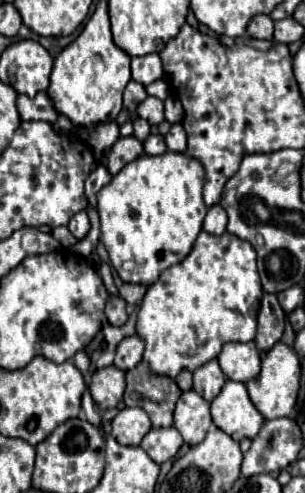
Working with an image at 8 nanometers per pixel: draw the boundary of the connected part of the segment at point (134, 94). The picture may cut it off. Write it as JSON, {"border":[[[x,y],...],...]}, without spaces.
{"border":[[[129,81],[125,87],[125,95],[123,95],[123,105],[133,113],[135,105],[139,105],[139,101],[143,101],[147,97],[147,91],[141,83],[137,81]]]}

